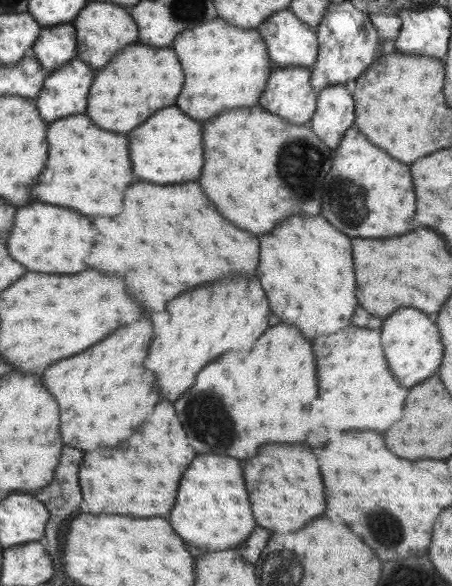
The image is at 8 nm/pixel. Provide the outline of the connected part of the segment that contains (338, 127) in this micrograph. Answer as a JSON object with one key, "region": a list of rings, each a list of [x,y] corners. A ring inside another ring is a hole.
{"region":[[[333,85],[322,88],[317,99],[317,112],[313,115],[312,131],[329,148],[335,150],[345,134],[345,130],[353,124],[353,98],[345,85]]]}

